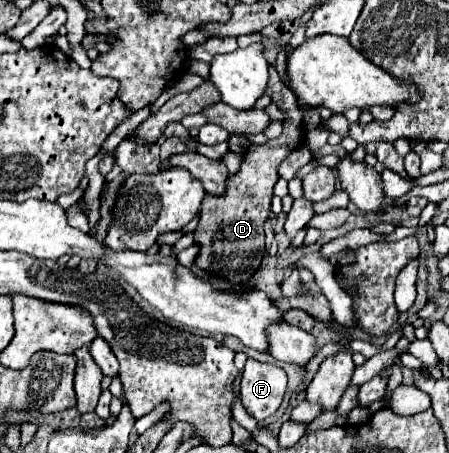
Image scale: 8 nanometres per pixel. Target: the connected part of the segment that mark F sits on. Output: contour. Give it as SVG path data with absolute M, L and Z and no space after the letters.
M249 358L241 378L241 402L255 420L265 420L279 410L285 386L285 370Z

